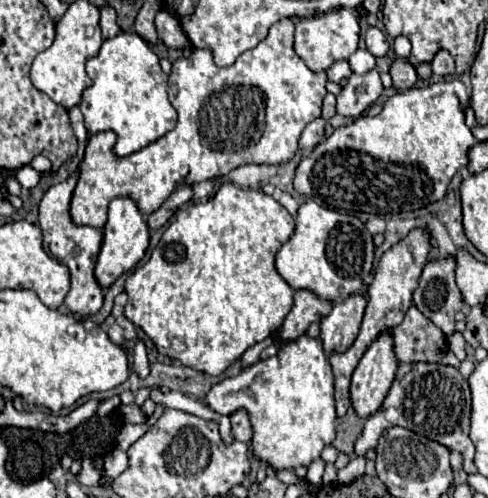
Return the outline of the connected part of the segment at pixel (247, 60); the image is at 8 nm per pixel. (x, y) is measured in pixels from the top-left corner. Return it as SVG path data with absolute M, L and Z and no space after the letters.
M284 18L280 22L276 22L268 36L252 50L246 50L244 54L238 56L238 60L228 66L228 68L218 68L214 62L212 62L212 54L208 54L208 50L194 50L190 58L178 58L174 64L172 64L172 74L168 78L168 98L172 102L172 106L176 108L178 112L178 124L174 130L166 132L164 136L160 136L156 142L144 146L142 150L134 152L134 154L128 154L128 156L116 156L112 154L112 146L116 142L116 134L112 132L98 132L98 134L92 134L90 140L88 140L88 146L86 146L86 152L84 152L84 160L80 162L80 168L78 168L78 182L76 182L76 188L72 192L72 202L70 202L70 216L72 216L72 222L76 226L84 224L84 226L94 226L94 228L102 228L106 224L106 214L108 214L108 204L110 200L114 198L132 198L138 206L138 210L142 214L150 214L154 210L158 210L162 206L162 202L178 188L178 186L192 186L196 182L204 182L204 180L210 180L210 178L220 178L220 176L226 176L230 174L234 168L238 166L244 166L244 164L284 164L292 158L292 154L298 150L298 138L302 134L302 130L306 128L308 122L316 120L320 116L320 110L322 110L322 98L326 96L326 74L324 72L312 72L308 70L308 66L304 64L304 60L294 52L294 22L290 18Z

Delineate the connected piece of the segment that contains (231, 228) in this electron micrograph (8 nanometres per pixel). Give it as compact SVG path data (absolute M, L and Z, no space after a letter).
M230 182L222 184L216 196L208 202L190 202L186 206L188 208L178 210L174 222L162 234L150 258L128 276L128 303L124 313L126 317L129 314L132 324L144 330L160 354L178 358L188 368L216 376L250 346L268 338L292 308L294 290L276 272L274 254L292 236L294 218L282 204L262 190L242 190Z

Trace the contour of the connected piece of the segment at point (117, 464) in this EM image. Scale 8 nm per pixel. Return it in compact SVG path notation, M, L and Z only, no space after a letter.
M114 450L104 458L104 482L112 482L120 472L128 468L128 456L122 450Z

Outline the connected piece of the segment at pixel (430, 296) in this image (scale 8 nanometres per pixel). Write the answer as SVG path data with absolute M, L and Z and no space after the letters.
M446 256L430 260L414 292L414 306L432 320L446 336L454 334L454 314L464 308L462 292L454 282L456 260Z

